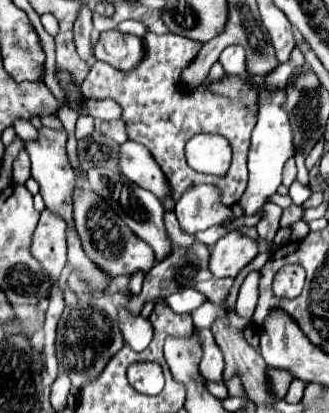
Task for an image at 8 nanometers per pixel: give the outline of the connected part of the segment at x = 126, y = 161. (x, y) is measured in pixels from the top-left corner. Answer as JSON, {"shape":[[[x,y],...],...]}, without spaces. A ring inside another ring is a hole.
{"shape":[[[125,141],[119,151],[119,169],[129,181],[155,193],[161,203],[167,201],[167,197],[171,195],[171,187],[167,185],[163,171],[143,145],[135,141]]]}

